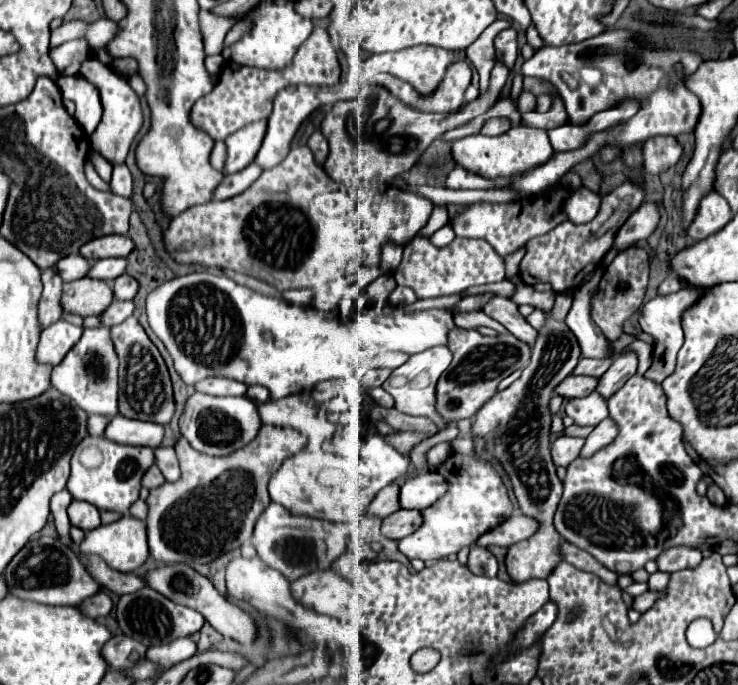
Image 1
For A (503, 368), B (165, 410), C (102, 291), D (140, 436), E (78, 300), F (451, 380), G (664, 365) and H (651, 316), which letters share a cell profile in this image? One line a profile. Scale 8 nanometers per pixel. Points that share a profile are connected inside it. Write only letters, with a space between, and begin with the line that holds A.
A F
B
C E
D
G H

